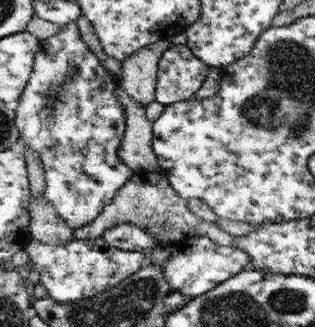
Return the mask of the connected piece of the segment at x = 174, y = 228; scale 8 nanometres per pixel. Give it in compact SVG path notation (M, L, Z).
M153 171L136 173L117 191L101 213L90 221L89 225L81 227L81 231L76 233L77 238L87 237L101 238L107 228L118 223L134 223L138 226L148 227L148 230L161 241L171 241L175 245L187 240L188 236L207 235L213 227L203 223L196 214L193 214L187 206L187 200L177 196L171 184L163 175Z

